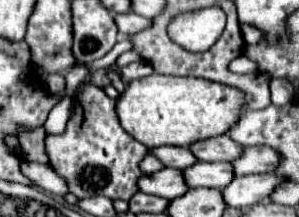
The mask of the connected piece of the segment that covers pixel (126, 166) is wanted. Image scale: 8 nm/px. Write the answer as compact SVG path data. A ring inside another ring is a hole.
M88 85L74 99L72 117L68 121L66 133L48 135L46 151L50 165L60 173L76 197L104 195L110 199L130 201L138 193L138 179L144 175L140 161L148 155L148 147L138 143L132 135L122 131L116 115L116 99L110 99L100 87Z

